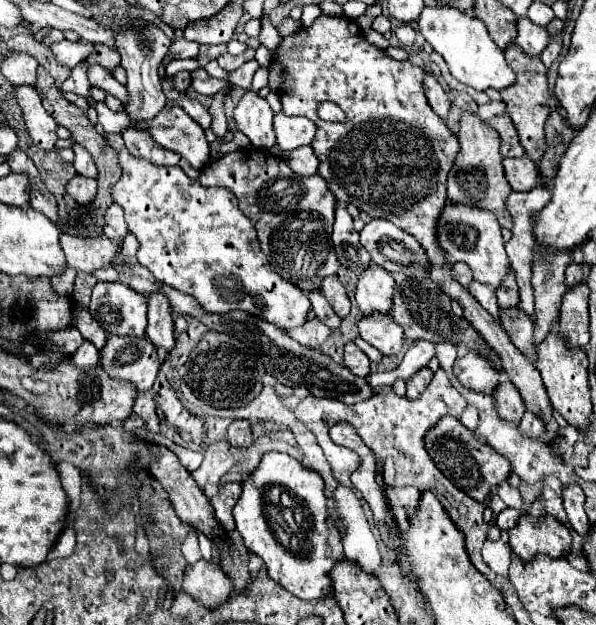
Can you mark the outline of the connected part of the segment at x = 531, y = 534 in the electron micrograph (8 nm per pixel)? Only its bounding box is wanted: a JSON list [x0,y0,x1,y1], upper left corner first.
[508,514,572,562]

